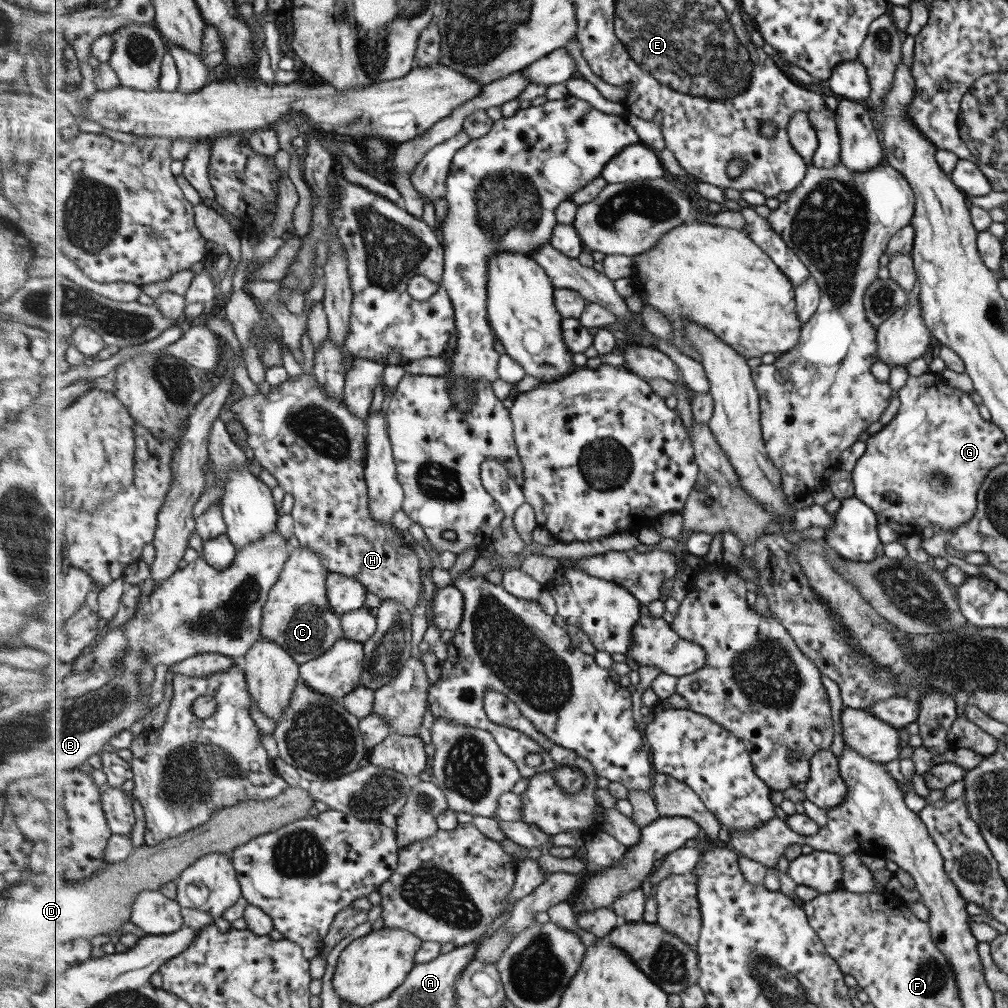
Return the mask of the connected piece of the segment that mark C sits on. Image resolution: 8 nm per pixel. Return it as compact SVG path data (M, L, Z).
M297 547L290 552L280 580L269 592L264 606L261 636L277 641L300 664L324 655L335 643L344 639L345 629L341 617L333 611L327 592L329 570L323 565L321 555L309 547Z

